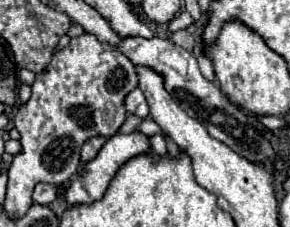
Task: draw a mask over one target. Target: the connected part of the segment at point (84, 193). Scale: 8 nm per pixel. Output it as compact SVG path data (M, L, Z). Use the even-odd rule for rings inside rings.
M134 131L134 133L130 133L130 135L122 135L122 133L112 135L112 137L104 143L104 147L100 149L100 153L98 153L90 163L86 163L86 165L82 167L82 171L78 173L78 179L72 181L70 189L66 191L66 201L68 201L70 205L100 201L100 199L104 197L104 193L106 193L106 189L108 189L112 177L118 173L118 169L120 169L128 159L132 159L132 157L136 157L136 155L142 155L142 153L150 153L150 151L152 151L152 149L150 149L150 139L148 139L144 133Z

